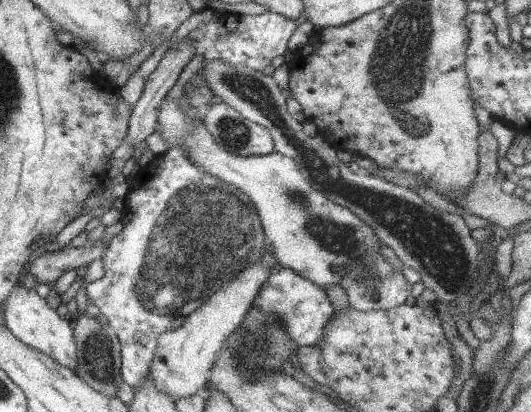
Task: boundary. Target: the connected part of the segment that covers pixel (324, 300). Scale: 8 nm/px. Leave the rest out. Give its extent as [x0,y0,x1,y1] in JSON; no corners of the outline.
[250,264,334,346]

